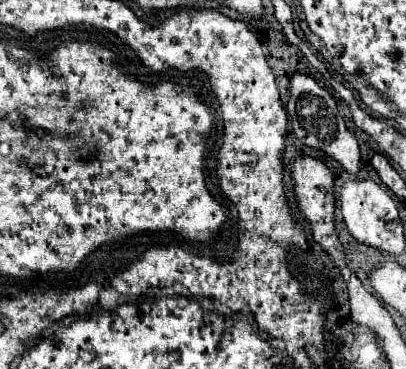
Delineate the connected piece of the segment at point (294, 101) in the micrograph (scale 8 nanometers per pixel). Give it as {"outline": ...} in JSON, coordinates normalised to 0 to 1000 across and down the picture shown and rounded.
{"outline":[[[727,198],[717,209],[707,306],[717,317],[717,344],[732,366],[732,377],[746,382],[746,393],[756,393],[766,404],[781,404],[796,420],[825,431],[865,474],[879,474],[889,463],[889,420],[884,420],[879,377],[874,377],[869,360],[855,355],[855,344],[850,344],[850,333],[845,333],[845,322],[830,301],[830,279],[805,241],[786,236],[766,209]]]}

